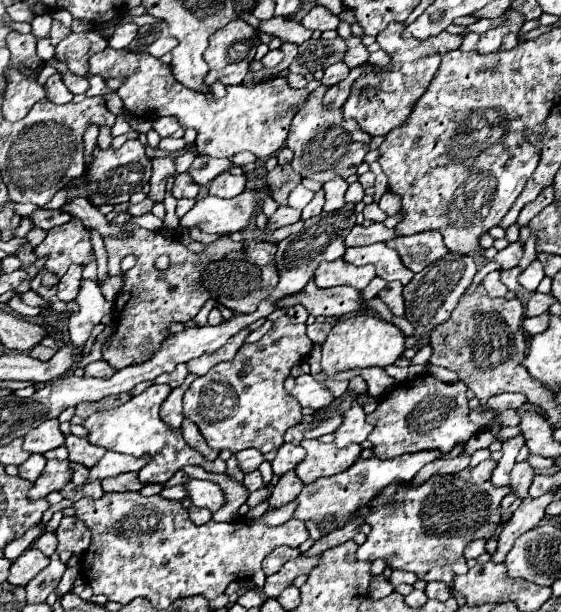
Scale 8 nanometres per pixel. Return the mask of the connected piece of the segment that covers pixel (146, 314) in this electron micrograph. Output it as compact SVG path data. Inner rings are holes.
M132 219L124 225L126 231L130 231L126 239L104 239L108 251L108 275L120 275L124 281L114 301L116 329L110 343L102 347L102 359L116 369L150 359L150 355L160 347L162 339L170 335L166 327L174 321L190 321L208 299L214 299L236 313L252 313L258 303L266 299L266 293L278 283L278 271L274 265L276 243L232 241L228 235L222 235L214 243L206 245L202 253L192 253L172 235L164 235L164 231L148 231L134 225ZM154 251L158 253L154 255ZM128 253L134 253L140 259L130 271L122 271L120 261ZM160 253L170 257L172 267L164 271L154 267L154 259Z

